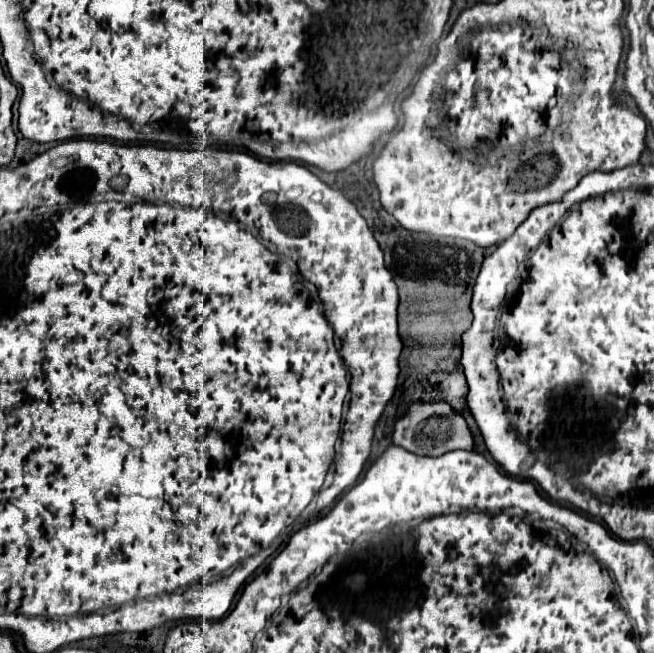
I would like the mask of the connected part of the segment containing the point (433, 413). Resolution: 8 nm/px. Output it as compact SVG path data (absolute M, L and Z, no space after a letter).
M444 402L412 404L408 414L396 422L392 440L396 446L402 446L418 456L442 456L450 450L458 450L458 448L472 450L474 446L466 420L460 414L454 414L454 410Z

